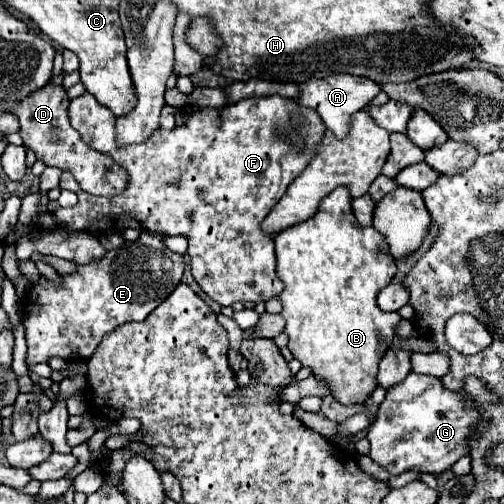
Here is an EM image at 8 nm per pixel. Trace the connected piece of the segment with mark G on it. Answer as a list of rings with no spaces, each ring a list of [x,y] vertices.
[[[411,371],[405,381],[387,391],[387,397],[379,405],[377,421],[367,433],[371,441],[369,455],[391,475],[405,471],[441,475],[469,453],[469,439],[475,433],[473,429],[479,427],[479,421],[479,407],[465,401],[459,391],[445,389],[437,377]]]

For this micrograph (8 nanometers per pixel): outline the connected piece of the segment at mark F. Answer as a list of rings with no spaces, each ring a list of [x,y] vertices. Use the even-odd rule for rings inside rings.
[[[83,93],[81,97],[73,99],[69,105],[69,119],[71,125],[79,131],[83,143],[91,149],[109,155],[119,167],[127,171],[127,187],[121,195],[115,197],[95,197],[77,185],[71,173],[61,175],[61,189],[69,189],[77,193],[79,201],[75,207],[59,209],[57,213],[45,213],[37,217],[37,231],[89,231],[93,235],[105,233],[121,233],[125,229],[139,229],[139,231],[153,231],[163,235],[185,235],[189,239],[189,257],[191,257],[191,275],[197,285],[219,305],[231,305],[235,301],[269,301],[271,297],[279,297],[285,289],[283,281],[275,273],[275,247],[265,233],[261,233],[261,221],[267,213],[277,205],[277,201],[285,195],[287,187],[293,179],[305,169],[309,159],[315,155],[315,147],[325,133],[323,121],[317,117],[313,109],[305,109],[295,105],[293,99],[285,99],[279,95],[269,97],[251,97],[241,99],[235,105],[227,105],[221,109],[189,109],[185,111],[185,125],[175,127],[173,131],[157,129],[147,143],[129,145],[125,149],[117,149],[113,129],[115,117],[97,103],[91,93]],[[301,111],[305,117],[303,125],[291,125],[291,113]],[[281,125],[287,131],[299,129],[303,139],[303,151],[295,151],[291,141],[297,133],[285,139],[275,135],[275,127]]]

